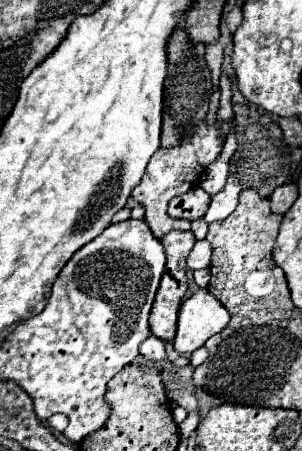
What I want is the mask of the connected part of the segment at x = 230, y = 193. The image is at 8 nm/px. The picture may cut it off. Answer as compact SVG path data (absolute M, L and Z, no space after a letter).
M230 160L230 176L226 186L217 194L211 197L208 212L205 215L205 221L209 224L222 218L228 218L232 210L238 206L238 196L240 196L240 182L236 182L236 162Z

